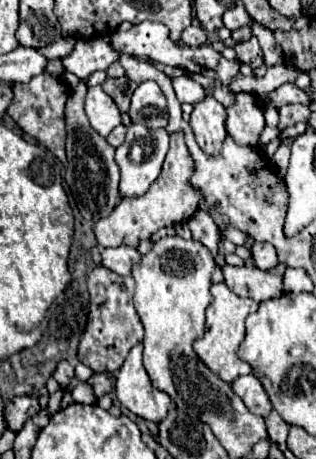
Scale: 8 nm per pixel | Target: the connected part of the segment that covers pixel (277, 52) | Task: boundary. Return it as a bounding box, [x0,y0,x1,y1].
[251,22,283,66]

